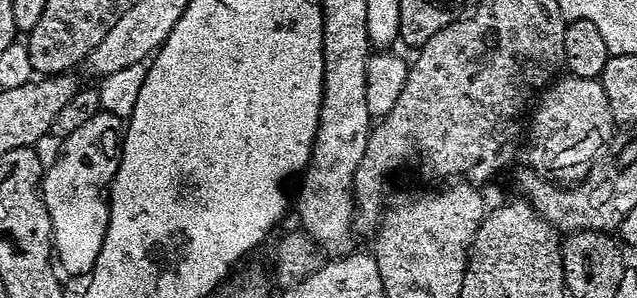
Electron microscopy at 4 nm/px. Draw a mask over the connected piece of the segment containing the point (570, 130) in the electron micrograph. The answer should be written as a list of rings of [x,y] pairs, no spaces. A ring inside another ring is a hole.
[[[566,74],[544,88],[532,108],[531,118],[527,123],[528,166],[544,179],[551,179],[558,185],[572,185],[584,179],[593,160],[614,142],[613,130],[615,130],[615,124],[611,117],[611,105],[607,105],[607,93],[603,93],[600,78],[588,79]]]

